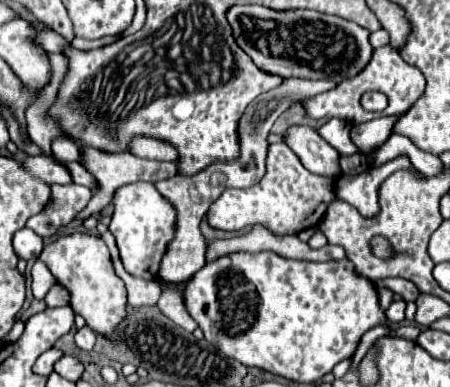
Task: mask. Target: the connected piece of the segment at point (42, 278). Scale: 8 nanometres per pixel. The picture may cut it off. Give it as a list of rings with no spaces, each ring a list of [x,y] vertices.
[[[36,260],[34,266],[32,266],[32,292],[34,292],[34,298],[42,300],[54,284],[56,284],[56,278],[50,274],[48,266],[42,260]]]

